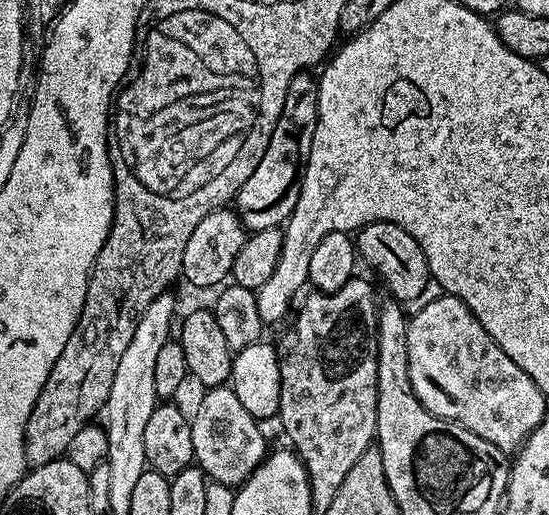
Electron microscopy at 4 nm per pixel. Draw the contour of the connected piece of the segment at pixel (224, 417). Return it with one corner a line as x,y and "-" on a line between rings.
230,385
210,387
204,394
195,414
190,415
195,462
211,482
238,488
262,464
269,447
259,431
260,423
245,412
245,404
237,400
237,392

